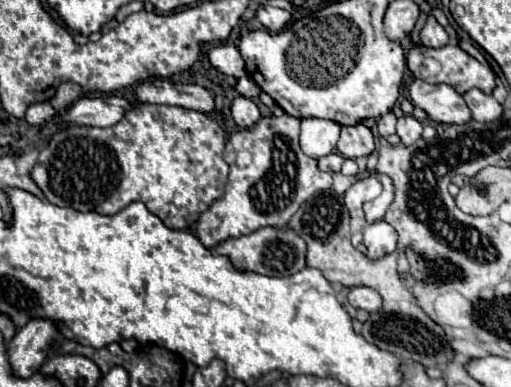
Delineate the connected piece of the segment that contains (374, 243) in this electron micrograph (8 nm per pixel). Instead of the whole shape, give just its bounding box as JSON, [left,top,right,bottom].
[363,222,397,260]

